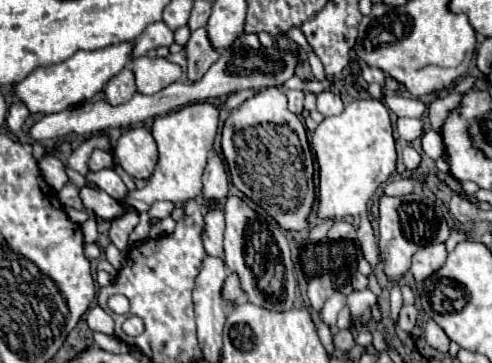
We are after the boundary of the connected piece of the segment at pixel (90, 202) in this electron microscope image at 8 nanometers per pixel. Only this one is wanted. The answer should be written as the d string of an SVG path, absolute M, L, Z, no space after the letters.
M84 186L80 190L80 198L84 202L86 212L92 218L100 218L100 220L114 220L122 214L122 206L120 202L116 202L112 196L108 196L106 192L92 188L92 186Z

